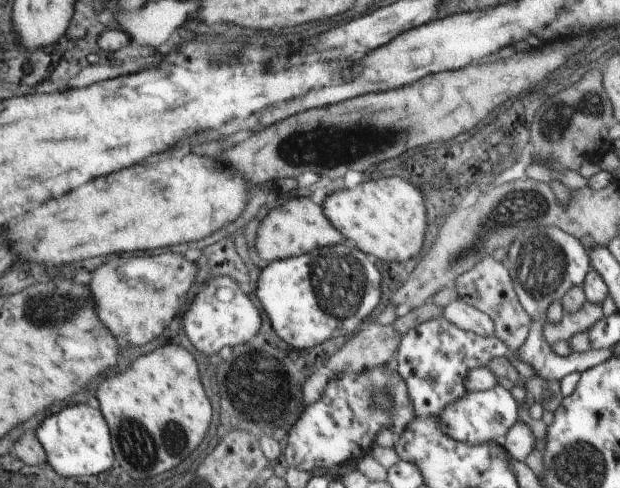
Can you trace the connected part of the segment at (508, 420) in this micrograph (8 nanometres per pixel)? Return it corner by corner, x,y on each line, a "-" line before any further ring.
494,386
484,391
466,391
460,399
452,405
446,405
436,417
436,425
446,437
468,443
468,445
484,445
488,441
502,446
508,429
517,422
517,403
510,392
502,386

